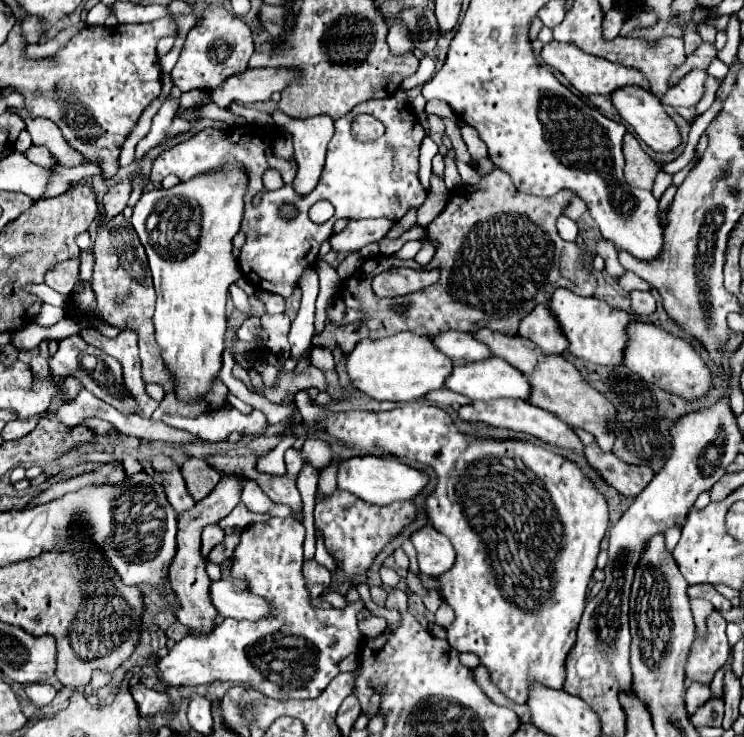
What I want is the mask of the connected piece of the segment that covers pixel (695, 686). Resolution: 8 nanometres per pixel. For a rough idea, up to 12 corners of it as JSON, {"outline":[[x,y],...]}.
{"outline":[[690,683],[686,709],[692,711],[710,697],[710,685]]}

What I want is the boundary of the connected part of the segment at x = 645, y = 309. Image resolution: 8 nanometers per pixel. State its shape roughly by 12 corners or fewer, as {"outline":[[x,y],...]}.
{"outline":[[630,291],[632,313],[648,317],[656,301],[648,291]]}

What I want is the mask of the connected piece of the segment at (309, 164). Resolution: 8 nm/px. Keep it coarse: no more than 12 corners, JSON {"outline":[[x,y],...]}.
{"outline":[[272,113],[278,129],[292,135],[298,175],[296,193],[316,187],[334,119],[294,119]]}

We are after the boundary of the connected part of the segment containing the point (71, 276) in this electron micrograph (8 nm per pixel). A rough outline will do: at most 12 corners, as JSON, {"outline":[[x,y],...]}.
{"outline":[[78,257],[48,271],[52,289],[72,293],[80,271]]}

